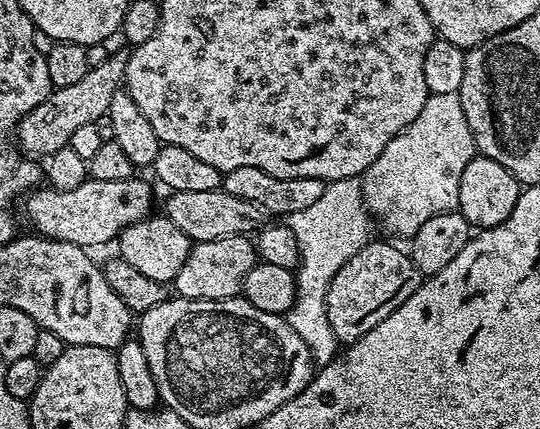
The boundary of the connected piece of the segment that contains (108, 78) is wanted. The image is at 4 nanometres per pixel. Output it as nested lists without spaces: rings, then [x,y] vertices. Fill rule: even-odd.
[[[112,50],[101,65],[88,67],[85,77],[81,77],[74,85],[56,87],[51,94],[37,105],[20,121],[17,128],[17,146],[28,157],[46,157],[57,153],[57,149],[68,146],[73,132],[85,125],[95,123],[105,115],[113,97],[124,86],[123,74],[127,68],[128,52]]]

